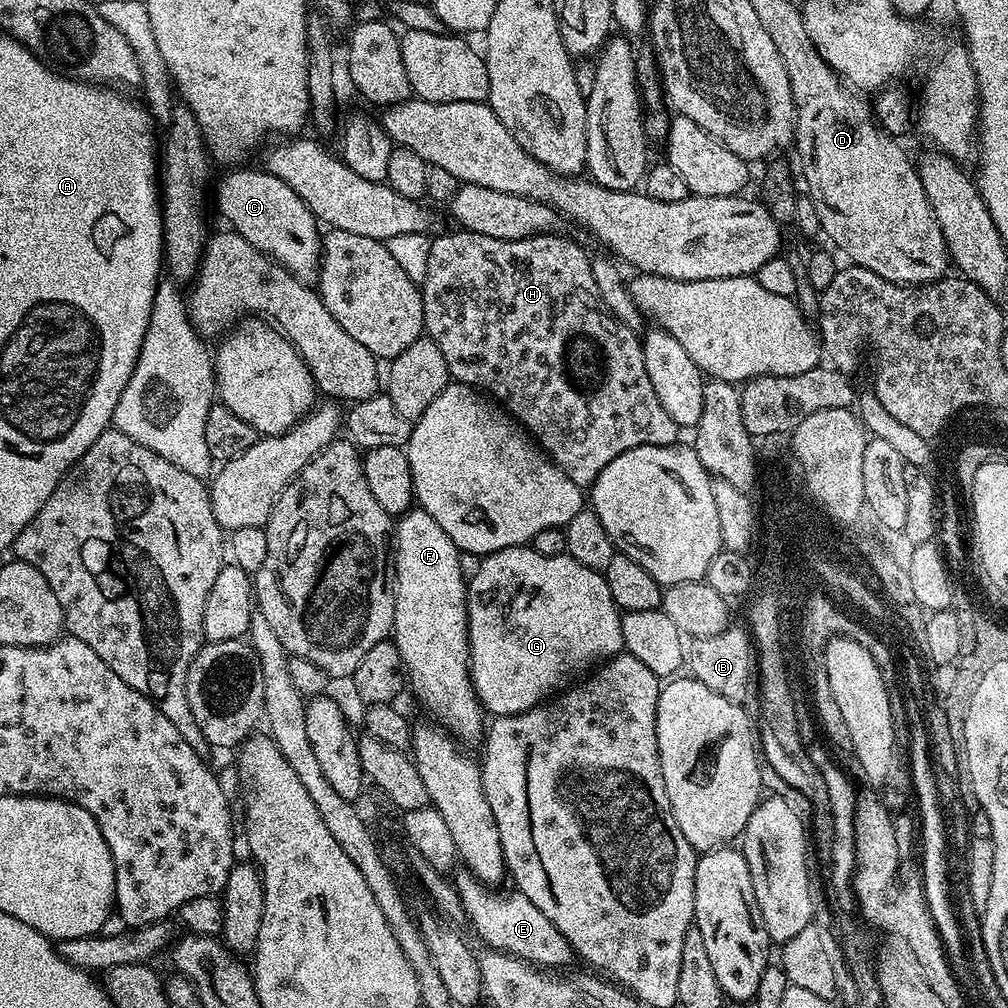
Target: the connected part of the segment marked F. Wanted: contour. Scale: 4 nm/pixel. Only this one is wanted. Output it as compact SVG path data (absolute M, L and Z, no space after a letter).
M413 507L395 521L396 609L391 635L398 646L407 687L412 687L417 702L432 715L429 717L457 738L476 735L479 737L482 732L480 699L472 689L472 677L468 666L468 593L466 577L460 569L460 554L460 549L454 546L454 542L450 542L442 526L438 526L438 522L434 522L434 518L430 518L430 514L426 514L423 508Z

